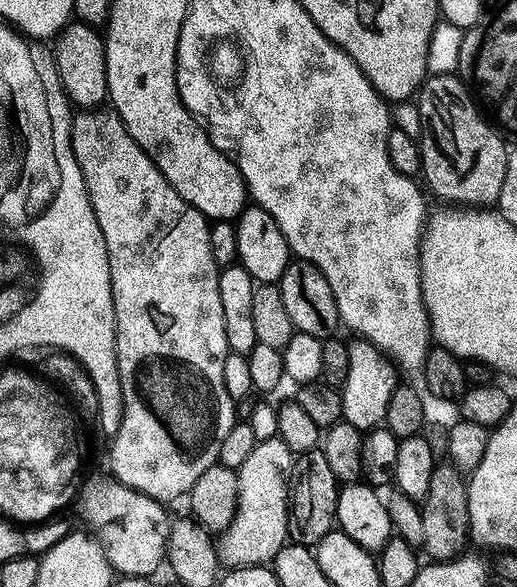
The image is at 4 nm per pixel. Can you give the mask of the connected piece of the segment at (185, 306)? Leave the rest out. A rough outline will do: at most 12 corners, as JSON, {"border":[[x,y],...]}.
{"border":[[113,109],[73,157],[109,257],[110,474],[160,501],[219,463],[211,223]]}

